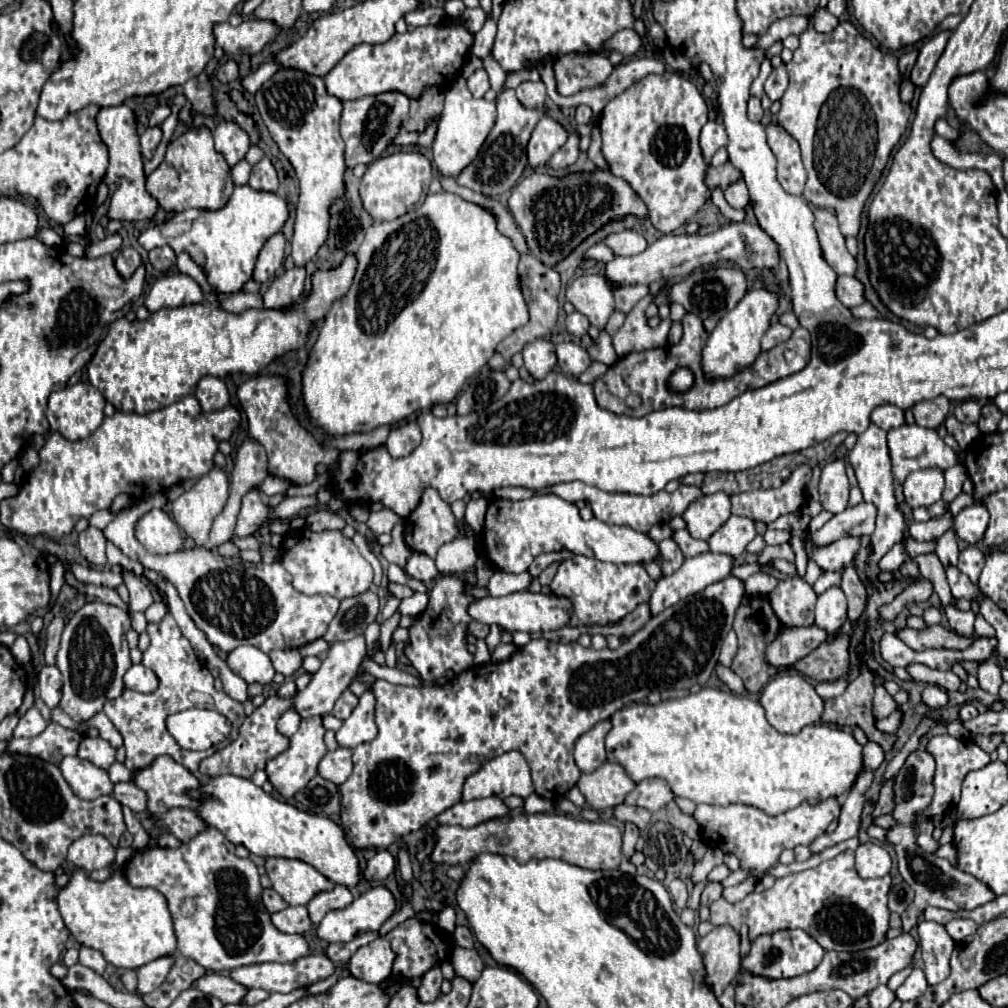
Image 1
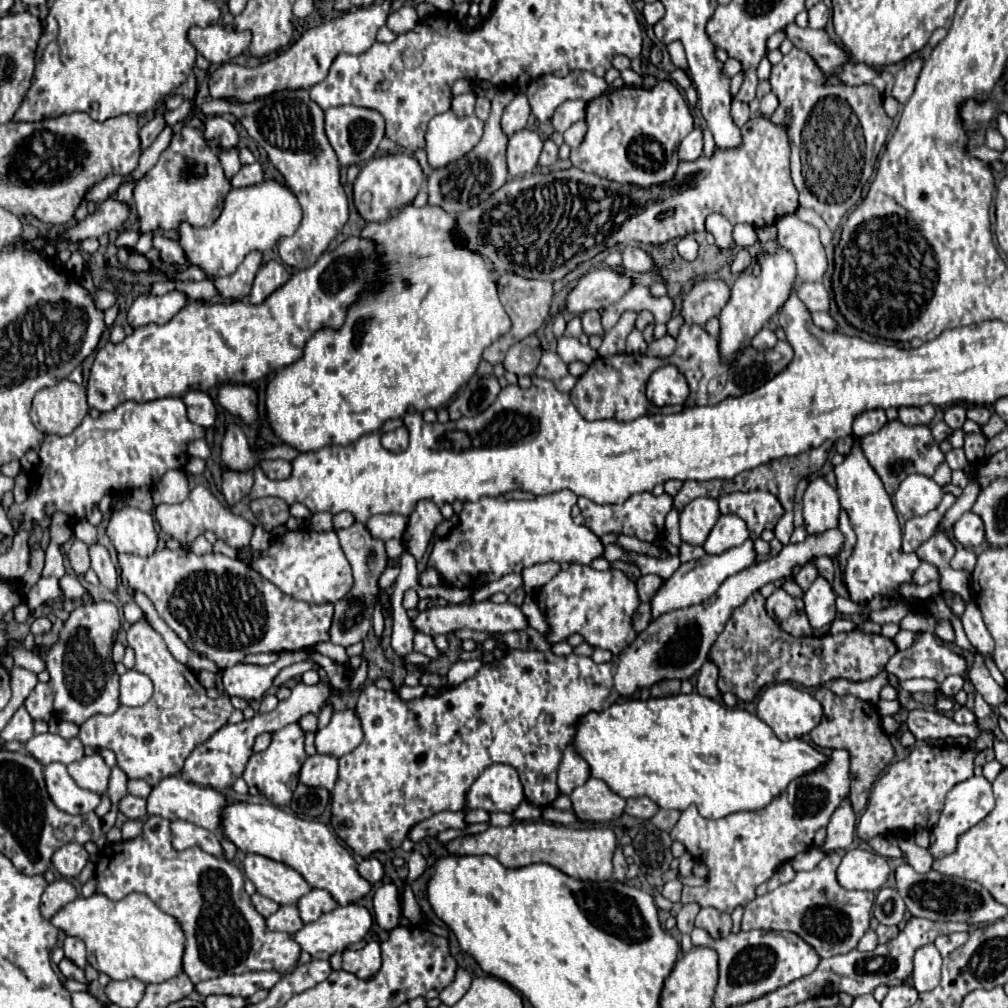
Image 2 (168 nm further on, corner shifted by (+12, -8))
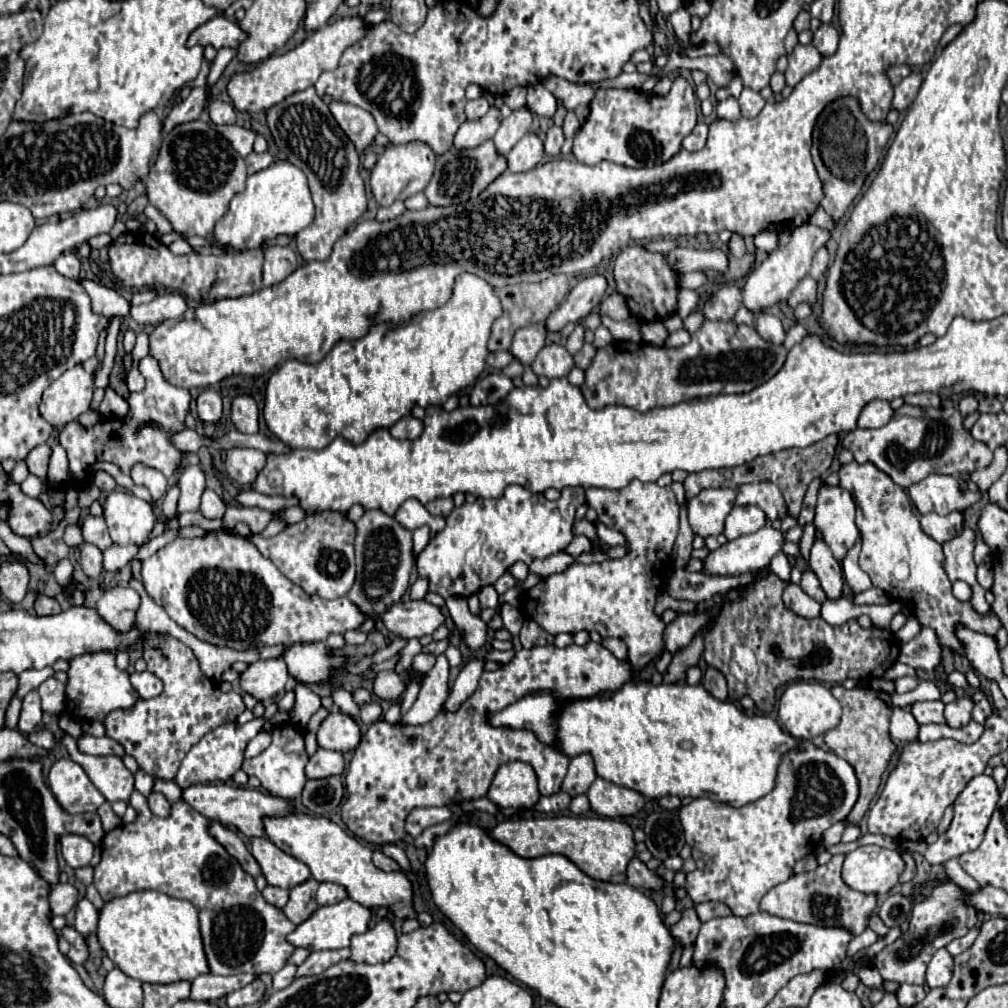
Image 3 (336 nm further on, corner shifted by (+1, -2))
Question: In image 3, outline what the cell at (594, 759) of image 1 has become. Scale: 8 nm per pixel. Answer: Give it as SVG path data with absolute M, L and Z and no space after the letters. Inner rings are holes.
M581 754L577 758L571 758L569 770L567 770L567 776L563 780L561 790L567 792L569 796L585 794L595 778L597 778L597 774L595 774L593 758L589 754Z

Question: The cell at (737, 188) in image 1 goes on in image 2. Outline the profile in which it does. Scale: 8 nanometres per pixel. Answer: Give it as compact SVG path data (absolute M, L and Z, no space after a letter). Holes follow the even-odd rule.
M710 214L706 218L706 230L714 236L718 248L726 250L732 246L732 224L722 214Z

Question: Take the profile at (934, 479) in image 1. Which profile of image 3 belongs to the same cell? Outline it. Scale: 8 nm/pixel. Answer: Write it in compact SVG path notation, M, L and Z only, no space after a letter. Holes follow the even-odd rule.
M929 474L925 480L909 488L909 496L921 514L949 514L955 510L963 512L979 502L981 492L975 494L971 490L963 490L955 476Z

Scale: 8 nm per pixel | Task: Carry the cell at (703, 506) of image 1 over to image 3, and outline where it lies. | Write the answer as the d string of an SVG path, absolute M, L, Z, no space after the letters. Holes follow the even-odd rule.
M733 488L701 490L689 502L689 524L693 532L703 538L721 534L725 518L735 506L735 494Z

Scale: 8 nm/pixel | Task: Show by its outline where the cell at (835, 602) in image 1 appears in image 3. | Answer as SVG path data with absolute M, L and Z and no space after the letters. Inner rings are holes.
M815 538L811 552L809 552L809 566L821 580L821 586L827 594L827 598L839 598L841 588L843 588L843 574L839 562L833 558L829 546L821 540Z

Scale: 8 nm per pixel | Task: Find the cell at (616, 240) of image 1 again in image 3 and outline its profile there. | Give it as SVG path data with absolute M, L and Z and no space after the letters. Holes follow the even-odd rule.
M677 248L667 254L667 262L679 274L691 270L715 270L727 272L729 258L723 250L693 250L693 248Z

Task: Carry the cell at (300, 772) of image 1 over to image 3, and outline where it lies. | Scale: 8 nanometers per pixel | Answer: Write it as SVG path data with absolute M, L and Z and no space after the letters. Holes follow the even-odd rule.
M275 726L275 730L271 732L271 746L261 752L259 756L245 760L243 762L243 770L249 776L257 776L261 786L271 794L271 796L281 796L281 798L301 798L301 790L307 782L305 778L305 764L309 760L309 756L305 754L305 744L303 744L303 736L293 728L293 726Z

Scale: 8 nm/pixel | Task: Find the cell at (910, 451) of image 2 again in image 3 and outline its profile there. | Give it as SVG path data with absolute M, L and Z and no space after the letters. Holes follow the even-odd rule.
M903 404L895 410L887 426L875 430L855 428L845 434L841 444L853 454L855 462L875 464L903 488L927 478L927 474L959 476L963 472L987 468L993 460L993 452L987 450L983 442L975 442L971 438L971 432L963 426L963 416L957 408L921 408Z

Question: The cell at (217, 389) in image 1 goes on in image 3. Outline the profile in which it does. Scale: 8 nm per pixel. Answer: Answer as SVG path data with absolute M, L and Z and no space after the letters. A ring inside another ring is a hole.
M211 388L203 390L197 396L197 408L195 410L197 410L199 420L209 422L209 424L219 422L219 418L221 418L221 396Z

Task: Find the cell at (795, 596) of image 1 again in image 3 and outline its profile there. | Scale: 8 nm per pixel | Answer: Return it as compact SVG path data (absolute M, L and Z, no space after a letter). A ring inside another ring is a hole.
M789 584L783 592L783 602L789 610L793 610L795 614L803 616L803 618L815 618L819 616L819 610L821 610L821 604L817 600L813 600L811 596L807 596L801 586L797 584Z

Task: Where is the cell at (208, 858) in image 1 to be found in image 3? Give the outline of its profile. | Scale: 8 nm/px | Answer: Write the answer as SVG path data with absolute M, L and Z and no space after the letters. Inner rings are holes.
M137 790L131 794L129 804L137 810L137 820L131 824L121 824L113 828L101 840L101 862L95 866L95 874L93 874L93 884L101 894L101 898L109 902L111 898L127 896L131 892L141 892L141 890L155 890L175 898L185 898L199 908L201 936L203 936L209 968L213 974L279 972L295 950L295 946L291 946L285 940L287 934L295 930L295 924L279 908L263 900L261 892L255 886L253 876L245 874L239 862L209 834L211 820L203 818L197 810L187 806L187 802L173 804L171 816L159 818L151 814L147 806L147 798Z

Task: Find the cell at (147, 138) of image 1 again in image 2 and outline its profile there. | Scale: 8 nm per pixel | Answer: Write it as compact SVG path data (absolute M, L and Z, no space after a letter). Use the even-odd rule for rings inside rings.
M154 116L148 124L144 124L142 128L140 128L140 146L142 146L142 150L146 150L154 140L156 140L156 136L160 134L160 130L166 126L166 122L164 122L164 118L162 116Z

